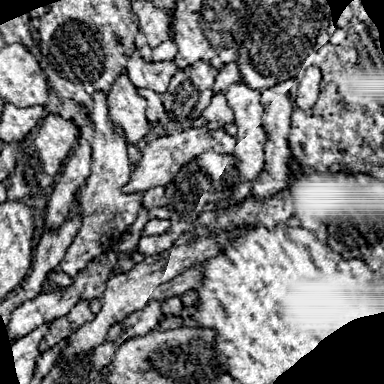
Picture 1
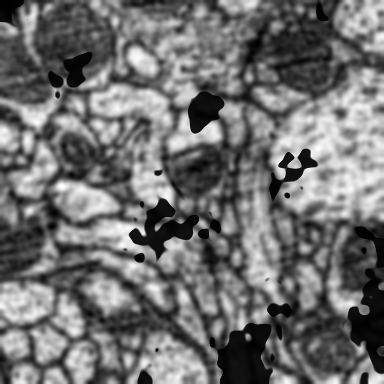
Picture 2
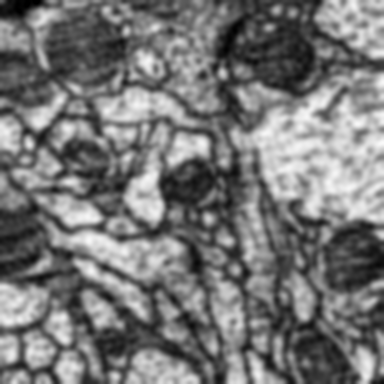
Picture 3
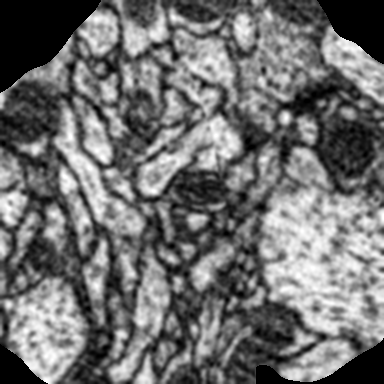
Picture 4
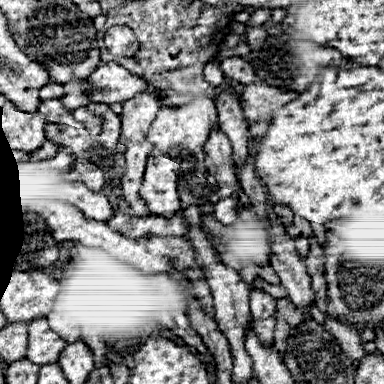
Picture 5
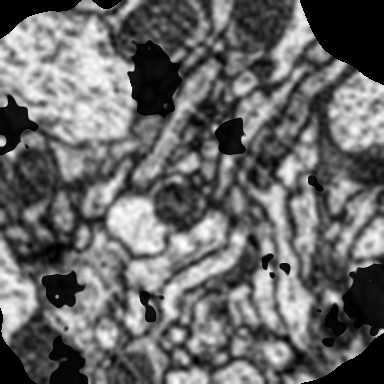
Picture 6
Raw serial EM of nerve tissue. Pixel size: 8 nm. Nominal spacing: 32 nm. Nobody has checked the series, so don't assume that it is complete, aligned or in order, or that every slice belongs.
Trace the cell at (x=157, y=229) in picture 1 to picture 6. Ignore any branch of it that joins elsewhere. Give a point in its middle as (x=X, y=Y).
(x=189, y=163)

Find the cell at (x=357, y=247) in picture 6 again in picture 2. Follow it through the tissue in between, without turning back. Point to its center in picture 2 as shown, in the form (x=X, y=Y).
(x=71, y=320)

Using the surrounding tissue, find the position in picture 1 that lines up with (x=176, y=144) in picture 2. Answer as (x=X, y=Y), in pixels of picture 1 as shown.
(x=211, y=165)

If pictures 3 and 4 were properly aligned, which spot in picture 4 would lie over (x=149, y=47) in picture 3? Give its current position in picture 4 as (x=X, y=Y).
(x=254, y=25)

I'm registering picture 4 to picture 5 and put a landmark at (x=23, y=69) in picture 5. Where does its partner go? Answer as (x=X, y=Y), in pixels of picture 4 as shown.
(x=152, y=15)

